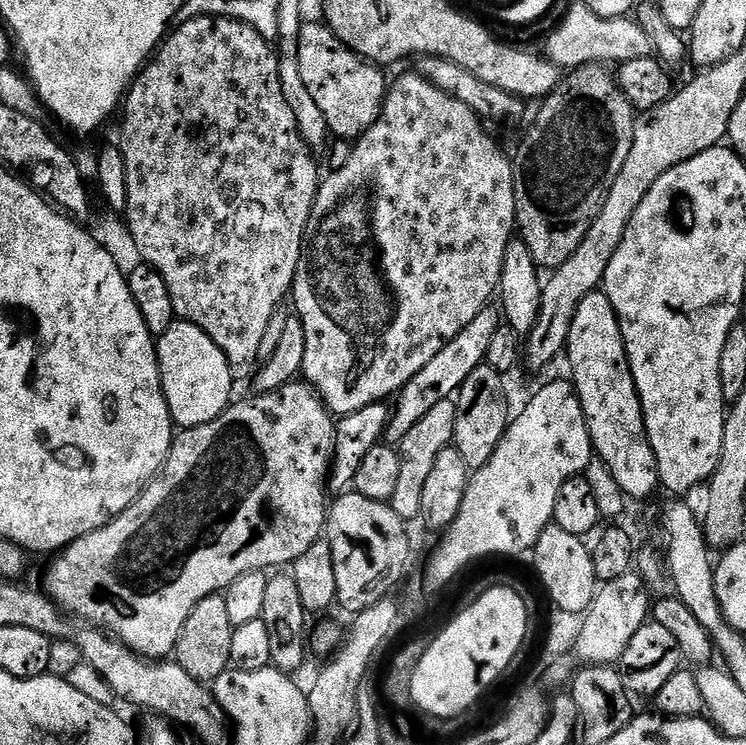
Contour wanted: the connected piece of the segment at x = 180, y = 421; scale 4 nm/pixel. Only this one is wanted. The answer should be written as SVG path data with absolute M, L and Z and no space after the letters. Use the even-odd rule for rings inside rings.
M173 320L156 340L156 357L173 425L181 429L202 426L206 422L214 422L214 418L228 409L233 399L232 371L226 362L226 354L222 354L206 330L191 324L189 320Z

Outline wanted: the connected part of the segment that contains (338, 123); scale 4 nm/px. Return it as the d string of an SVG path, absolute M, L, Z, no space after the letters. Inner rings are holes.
M327 23L302 26L298 62L302 66L302 79L310 86L310 98L326 114L329 133L333 137L355 141L379 118L384 97L390 87L389 77L384 77L379 67L363 60L358 53L350 50L333 34Z

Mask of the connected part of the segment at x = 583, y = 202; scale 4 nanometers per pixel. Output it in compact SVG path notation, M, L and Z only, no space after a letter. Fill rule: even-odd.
M584 64L581 68L573 68L561 79L560 84L550 95L543 97L539 105L540 113L536 116L536 121L532 124L532 129L528 132L528 137L520 144L520 153L514 156L514 198L516 199L516 226L519 239L524 240L529 247L530 254L534 254L534 262L542 270L555 270L582 246L582 238L586 238L586 230L598 218L602 206L606 202L606 194L610 194L610 186L614 186L614 178L622 170L622 165L626 162L626 157L630 154L630 146L634 142L634 126L636 125L637 113L634 111L631 102L626 98L626 94L621 90L617 77L607 72L607 67L599 64Z

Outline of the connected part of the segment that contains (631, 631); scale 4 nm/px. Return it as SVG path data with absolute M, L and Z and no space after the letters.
M631 570L613 581L601 583L592 605L583 617L574 647L575 655L580 655L584 662L592 666L615 665L626 650L630 638L638 634L649 616L650 593L644 580L635 571Z

